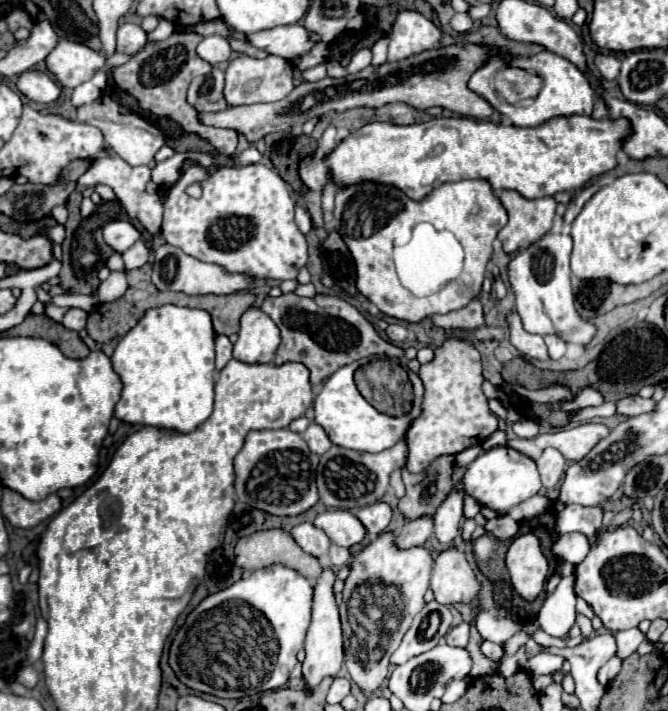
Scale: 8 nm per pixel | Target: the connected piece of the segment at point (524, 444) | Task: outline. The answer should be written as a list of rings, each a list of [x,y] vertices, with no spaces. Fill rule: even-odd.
[[[586,423],[578,427],[564,427],[546,435],[538,435],[534,439],[512,439],[508,441],[508,447],[538,459],[538,449],[556,447],[564,459],[568,461],[580,461],[584,459],[590,449],[608,435],[608,427],[602,423]]]

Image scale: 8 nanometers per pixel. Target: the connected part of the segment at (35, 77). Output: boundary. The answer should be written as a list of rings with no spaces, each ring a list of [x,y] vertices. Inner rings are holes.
[[[38,69],[24,71],[20,75],[16,87],[22,95],[26,95],[28,99],[38,101],[38,103],[54,103],[54,101],[58,101],[60,93],[62,93],[62,87],[48,73],[42,73]]]

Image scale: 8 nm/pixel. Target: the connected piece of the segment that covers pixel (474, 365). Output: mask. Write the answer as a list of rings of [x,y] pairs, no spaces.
[[[448,339],[436,349],[434,361],[420,367],[420,379],[424,383],[422,413],[412,421],[404,437],[408,445],[406,469],[410,473],[422,473],[442,455],[456,455],[468,447],[482,445],[498,429],[498,417],[490,413],[486,395],[480,389],[484,381],[480,353],[472,343]]]

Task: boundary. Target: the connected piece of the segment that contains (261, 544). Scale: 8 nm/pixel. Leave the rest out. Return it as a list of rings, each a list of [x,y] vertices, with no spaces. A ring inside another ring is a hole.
[[[268,529],[268,531],[256,531],[248,537],[242,537],[238,543],[236,543],[236,549],[234,549],[234,555],[236,555],[236,565],[242,567],[242,569],[250,569],[250,571],[256,571],[256,569],[262,569],[262,567],[268,567],[268,565],[274,565],[274,563],[280,563],[284,567],[290,567],[290,569],[296,569],[300,575],[304,575],[306,579],[310,581],[316,581],[322,573],[322,565],[316,557],[304,553],[296,541],[292,541],[290,533],[282,531],[282,529]]]

